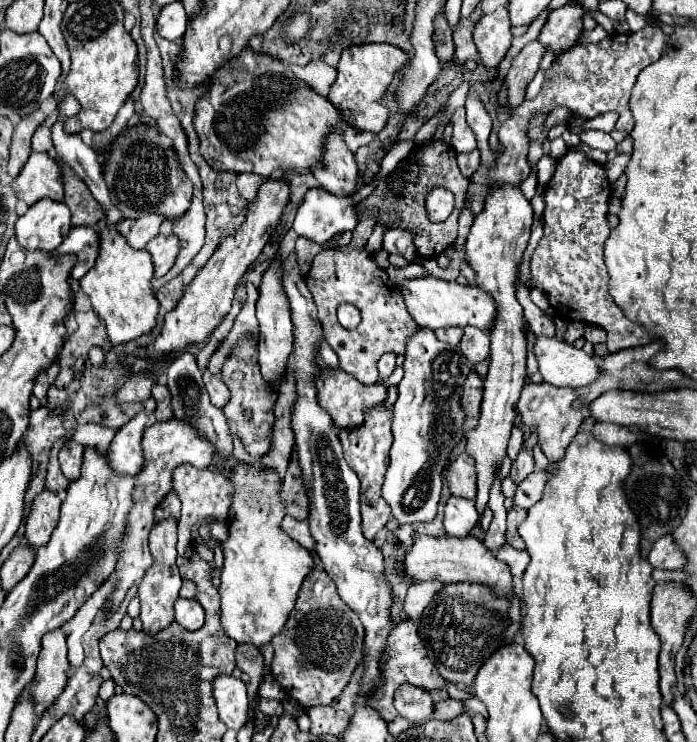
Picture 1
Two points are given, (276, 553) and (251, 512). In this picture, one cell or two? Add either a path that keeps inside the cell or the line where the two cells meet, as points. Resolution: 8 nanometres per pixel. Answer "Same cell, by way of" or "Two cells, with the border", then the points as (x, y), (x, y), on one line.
Same cell, by way of (260, 534)

